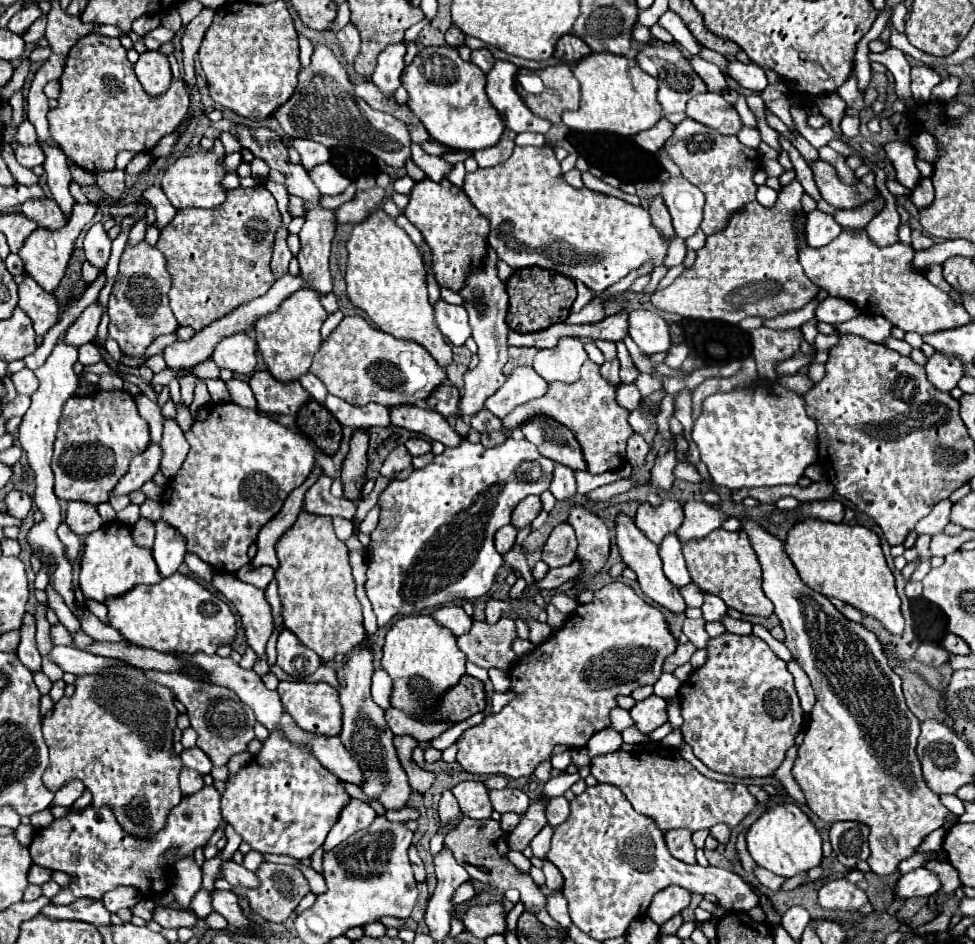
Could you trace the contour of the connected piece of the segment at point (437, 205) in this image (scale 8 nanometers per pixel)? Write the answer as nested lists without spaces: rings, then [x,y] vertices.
[[[424,179],[414,185],[410,193],[410,203],[404,215],[418,227],[426,245],[432,251],[432,271],[436,283],[440,287],[448,287],[452,291],[460,291],[468,273],[480,269],[486,257],[486,239],[488,239],[488,219],[468,201],[466,193],[454,187],[448,179],[442,183],[434,183],[432,179]]]

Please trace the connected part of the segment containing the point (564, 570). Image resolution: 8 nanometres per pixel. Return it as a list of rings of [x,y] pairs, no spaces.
[[[574,561],[572,565],[558,567],[558,569],[550,569],[550,571],[546,573],[546,577],[540,579],[540,581],[534,581],[534,585],[536,585],[538,589],[558,589],[558,587],[560,587],[562,583],[566,583],[568,579],[578,577],[578,573],[580,573],[580,563]]]

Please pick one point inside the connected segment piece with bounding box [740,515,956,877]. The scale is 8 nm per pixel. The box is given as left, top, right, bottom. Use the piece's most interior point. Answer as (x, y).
(858, 762)

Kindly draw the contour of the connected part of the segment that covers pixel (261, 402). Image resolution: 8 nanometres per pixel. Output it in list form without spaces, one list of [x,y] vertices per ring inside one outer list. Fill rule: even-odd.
[[[256,371],[250,379],[250,389],[262,411],[280,415],[296,415],[296,411],[310,397],[300,381],[280,383],[268,371]]]

